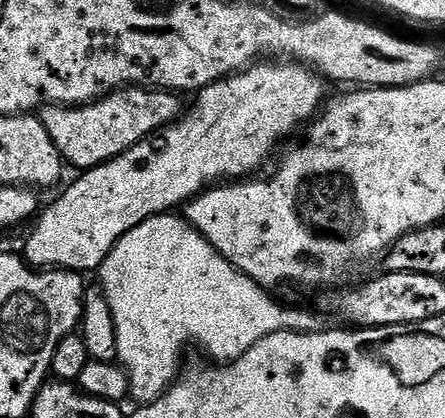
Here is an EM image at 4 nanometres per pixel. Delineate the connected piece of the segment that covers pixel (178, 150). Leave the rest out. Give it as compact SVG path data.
M254 63L248 69L231 77L224 77L221 81L216 81L213 85L200 90L196 94L197 102L193 105L193 110L186 112L184 116L168 126L164 132L155 133L151 137L146 137L140 141L135 147L131 147L123 155L119 155L115 159L111 159L106 165L97 165L93 169L84 170L80 174L81 177L58 201L53 201L49 206L40 210L39 216L32 222L33 230L29 233L29 238L25 241L25 253L23 257L32 268L38 271L48 271L51 269L67 269L70 273L88 274L88 269L93 271L100 270L103 259L107 259L107 255L111 251L111 247L115 247L115 243L123 236L127 235L127 231L131 231L135 227L139 227L139 223L143 223L152 217L159 217L168 214L178 205L184 206L193 200L194 197L204 193L207 187L212 187L218 183L232 183L242 179L249 179L254 176L253 173L269 156L273 153L273 148L284 139L288 133L293 133L300 127L301 121L308 122L322 108L325 97L326 82L314 70L300 63Z

